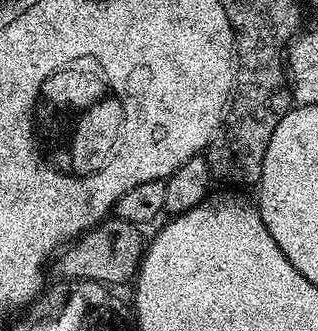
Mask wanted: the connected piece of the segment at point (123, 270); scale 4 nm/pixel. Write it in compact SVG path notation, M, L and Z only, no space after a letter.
M108 218L102 220L100 224L89 229L87 233L78 242L72 243L66 250L60 251L54 257L53 268L55 264L55 272L64 281L80 281L80 280L96 280L103 285L115 286L115 284L130 285L135 277L139 275L139 265L143 259L145 251L145 236L141 233L140 225L130 224L124 220Z

